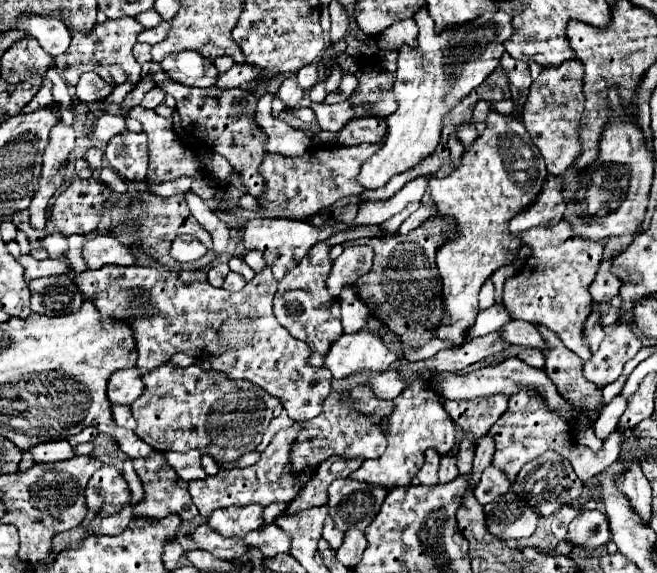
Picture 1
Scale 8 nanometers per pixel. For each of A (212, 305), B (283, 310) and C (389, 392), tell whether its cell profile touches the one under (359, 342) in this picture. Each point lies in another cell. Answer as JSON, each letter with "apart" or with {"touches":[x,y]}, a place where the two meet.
{"A":{"touches":[329,371]},"B":{"touches":[329,349]},"C":{"touches":[384,370]}}

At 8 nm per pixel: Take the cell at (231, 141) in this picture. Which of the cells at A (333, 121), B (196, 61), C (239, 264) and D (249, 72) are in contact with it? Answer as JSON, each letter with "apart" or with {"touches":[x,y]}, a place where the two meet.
{"A":"apart","B":{"touches":[182,84]},"C":"apart","D":{"touches":[230,88]}}

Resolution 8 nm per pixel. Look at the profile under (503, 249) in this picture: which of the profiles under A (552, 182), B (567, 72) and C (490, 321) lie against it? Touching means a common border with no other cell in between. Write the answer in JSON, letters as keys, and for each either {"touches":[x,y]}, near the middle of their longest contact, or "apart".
{"A":{"touches":[524,210]},"B":{"touches":[535,146]},"C":{"touches":[473,325]}}

